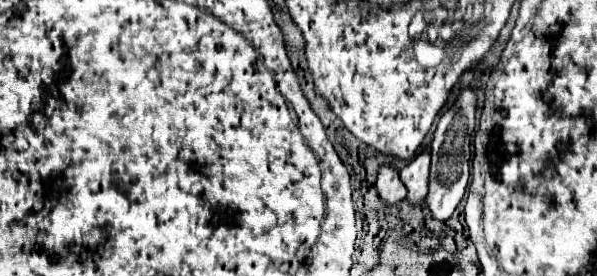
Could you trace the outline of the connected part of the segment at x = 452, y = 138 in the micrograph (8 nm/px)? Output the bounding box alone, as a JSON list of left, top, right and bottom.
[427,89,475,221]

